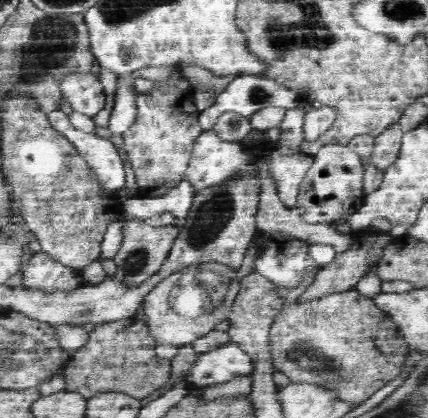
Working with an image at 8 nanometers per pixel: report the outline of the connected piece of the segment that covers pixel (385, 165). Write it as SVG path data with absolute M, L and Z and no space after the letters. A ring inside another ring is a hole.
M393 124L385 133L375 137L375 150L370 158L370 164L378 170L388 170L399 158L405 132L401 126Z

